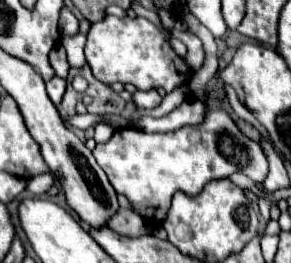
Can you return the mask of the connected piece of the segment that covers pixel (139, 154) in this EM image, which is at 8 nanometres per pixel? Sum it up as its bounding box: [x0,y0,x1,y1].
[93,110,269,226]

